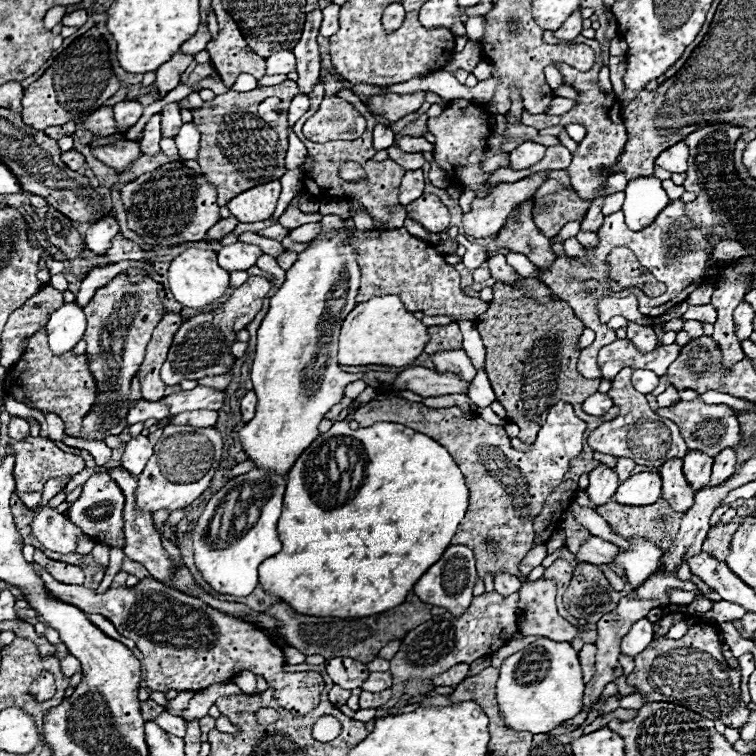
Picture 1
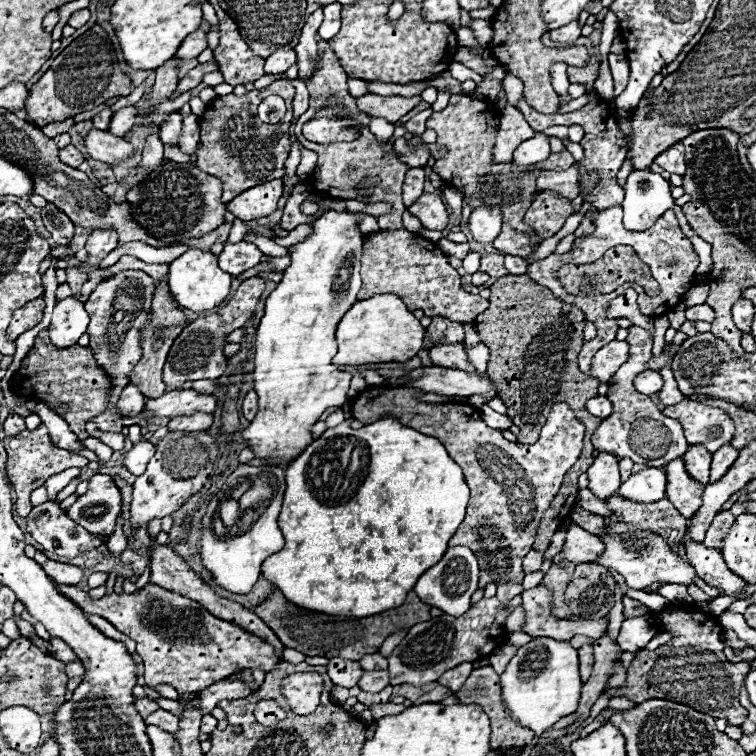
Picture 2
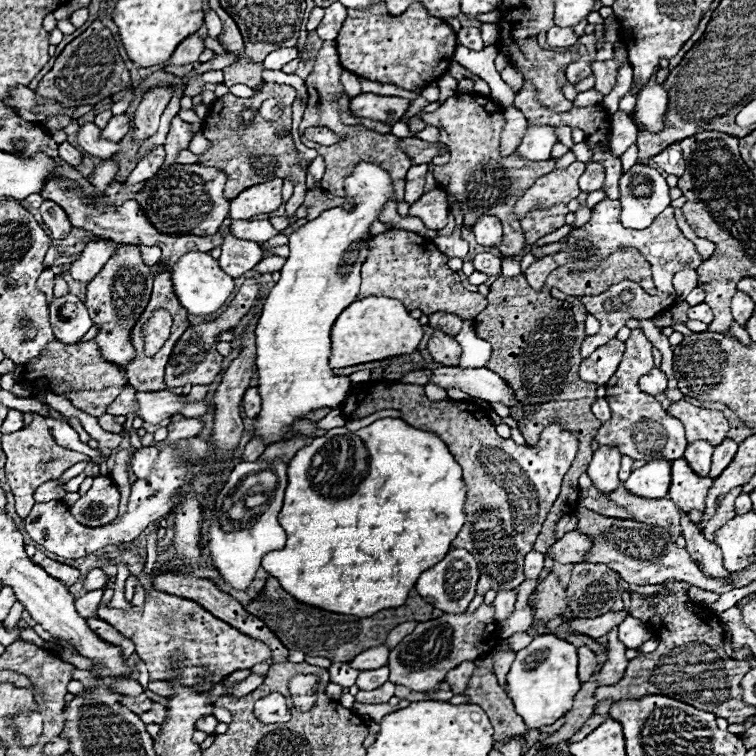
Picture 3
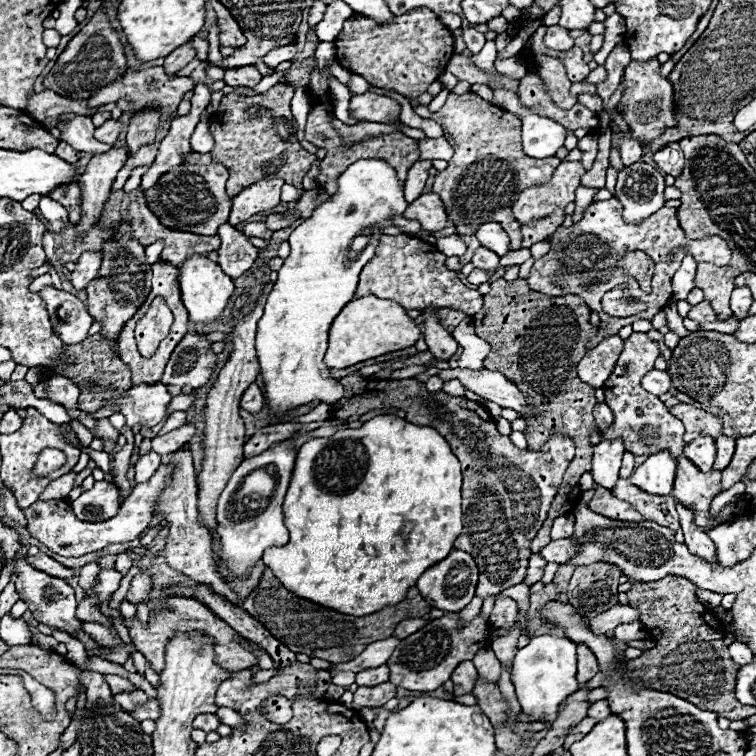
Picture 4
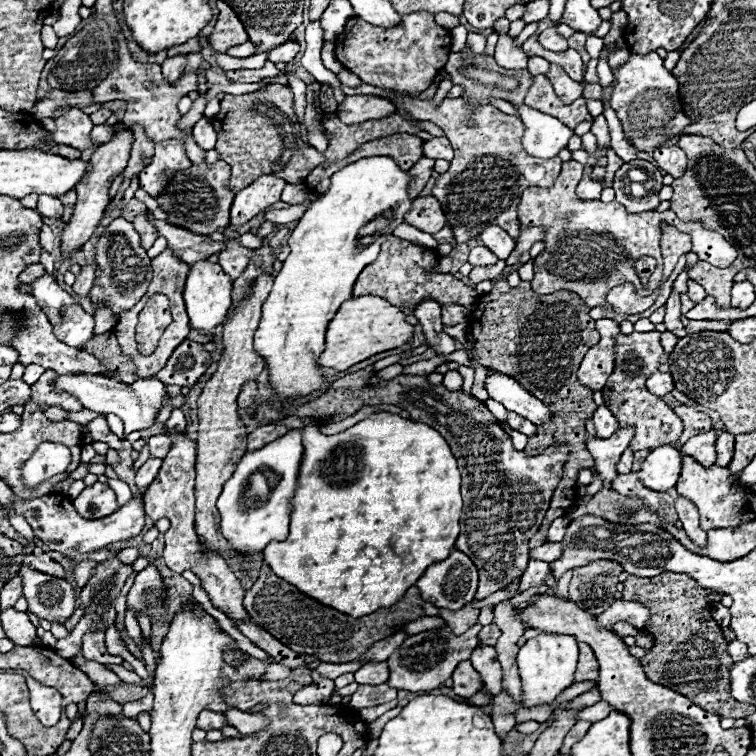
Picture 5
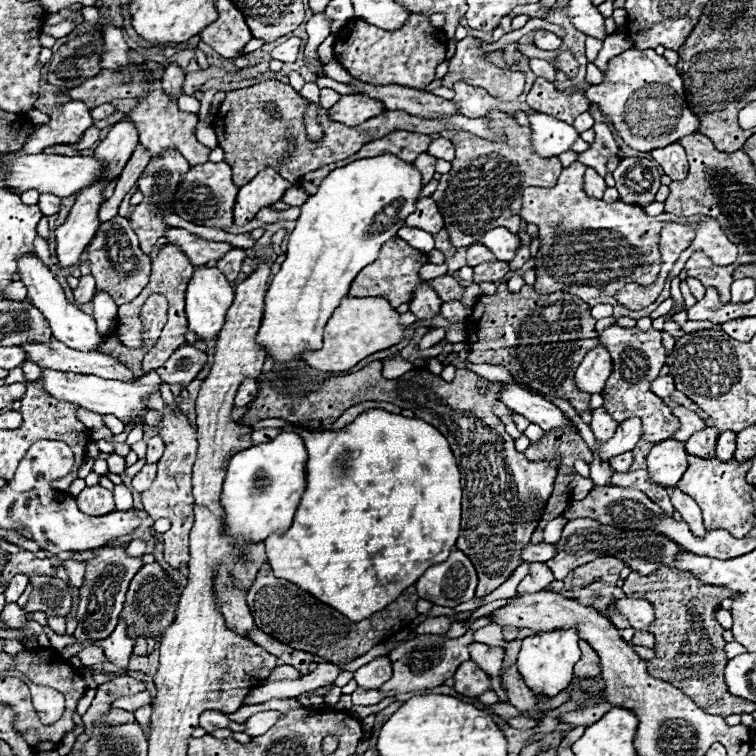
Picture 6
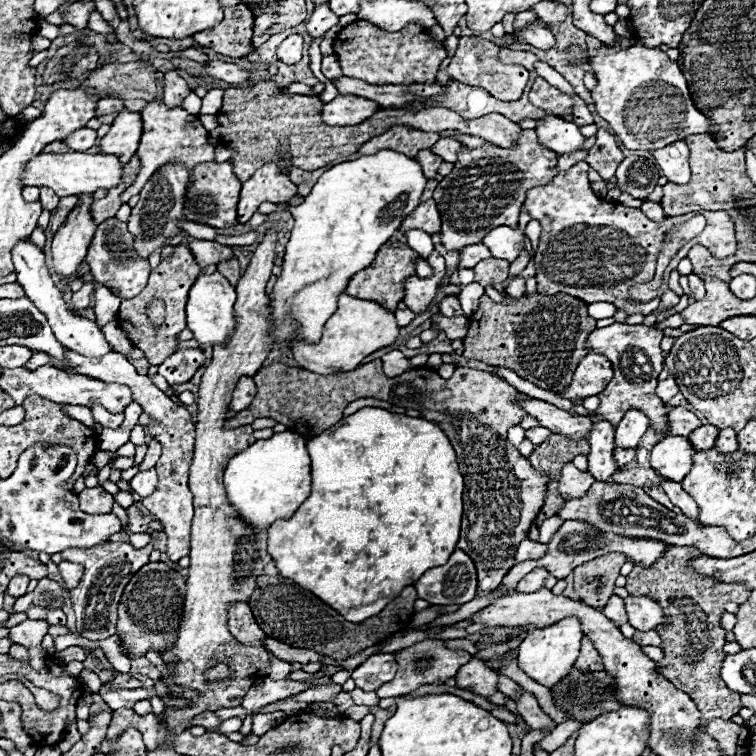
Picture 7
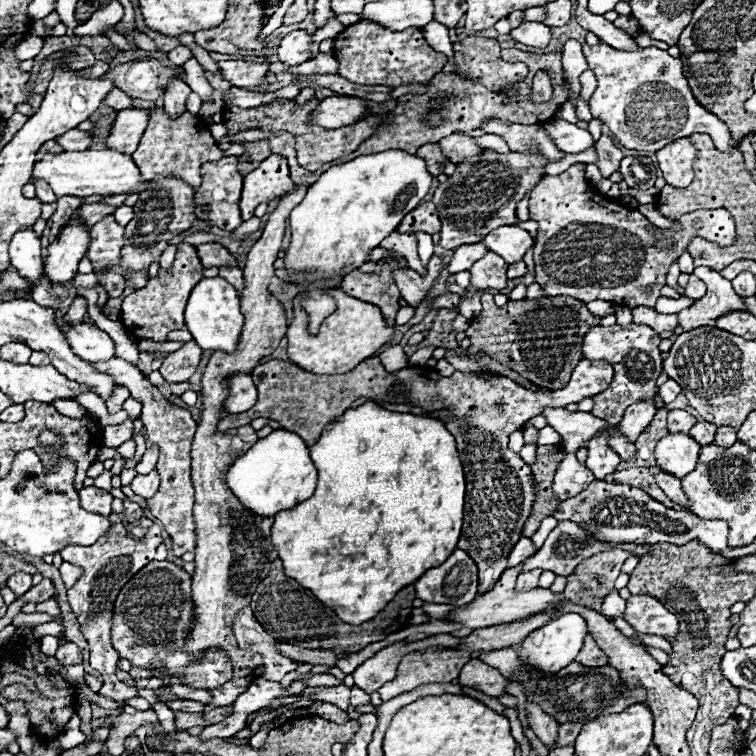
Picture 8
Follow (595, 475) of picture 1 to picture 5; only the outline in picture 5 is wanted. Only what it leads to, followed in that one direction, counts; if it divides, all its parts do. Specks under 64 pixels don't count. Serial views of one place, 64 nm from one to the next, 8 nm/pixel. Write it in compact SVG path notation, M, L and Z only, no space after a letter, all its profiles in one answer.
M620 428L616 434L612 434L610 438L588 438L588 450L594 456L594 472L600 474L600 480L604 484L610 484L616 476L616 464L622 456L622 452L628 448L630 440L634 436L632 428Z

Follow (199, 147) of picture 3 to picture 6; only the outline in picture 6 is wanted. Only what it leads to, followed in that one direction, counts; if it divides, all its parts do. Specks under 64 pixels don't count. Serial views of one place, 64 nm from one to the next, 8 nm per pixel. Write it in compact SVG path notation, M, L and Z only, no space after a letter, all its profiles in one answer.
M199 121L197 124L196 137L203 145L210 149L218 146L214 128L207 126L203 121Z

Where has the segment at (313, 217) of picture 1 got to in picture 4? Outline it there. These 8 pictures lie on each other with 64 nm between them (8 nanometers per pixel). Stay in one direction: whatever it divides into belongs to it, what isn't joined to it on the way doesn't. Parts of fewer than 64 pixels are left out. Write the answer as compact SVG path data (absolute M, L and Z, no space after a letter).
M276 84L270 90L256 94L254 98L226 94L218 106L218 110L210 116L210 132L214 136L212 162L224 164L230 172L226 192L228 196L236 196L246 186L264 180L264 178L282 178L288 184L302 188L302 178L314 164L316 156L308 154L300 148L294 138L294 118L290 112L290 100L294 96L294 86Z

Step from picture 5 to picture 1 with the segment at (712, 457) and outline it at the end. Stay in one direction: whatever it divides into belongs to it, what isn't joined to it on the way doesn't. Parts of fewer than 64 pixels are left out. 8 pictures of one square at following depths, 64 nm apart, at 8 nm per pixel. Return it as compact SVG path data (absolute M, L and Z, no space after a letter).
M690 450L684 456L684 468L682 470L684 470L684 476L686 476L688 484L692 484L692 488L696 492L700 488L706 488L708 486L712 464L714 464L714 458L706 456L702 452L696 452L696 450Z

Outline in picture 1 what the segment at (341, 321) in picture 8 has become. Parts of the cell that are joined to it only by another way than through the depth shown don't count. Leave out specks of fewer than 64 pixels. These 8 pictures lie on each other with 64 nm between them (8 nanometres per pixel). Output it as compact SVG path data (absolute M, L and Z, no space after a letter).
M398 296L372 298L358 304L342 324L338 362L344 366L408 366L426 348L430 340L428 326L424 326L412 312L404 308Z

